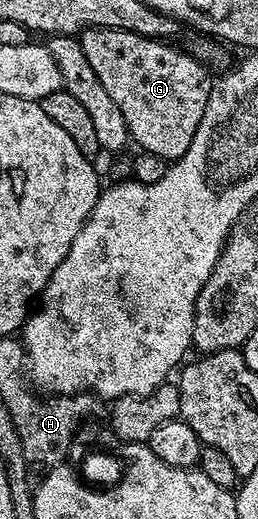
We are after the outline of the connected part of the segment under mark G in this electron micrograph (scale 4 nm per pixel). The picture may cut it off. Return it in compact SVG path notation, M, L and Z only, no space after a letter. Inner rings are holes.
M104 26L88 28L78 35L81 48L85 52L85 60L97 72L97 80L109 92L113 104L121 108L121 116L125 116L127 132L132 143L139 145L140 151L161 156L168 160L183 158L189 152L189 144L193 144L193 132L197 132L197 124L201 124L201 116L205 116L205 104L209 104L209 96L213 85L208 67L195 57L194 53L178 50L166 41L158 38L146 38L134 34L132 30L110 30Z

